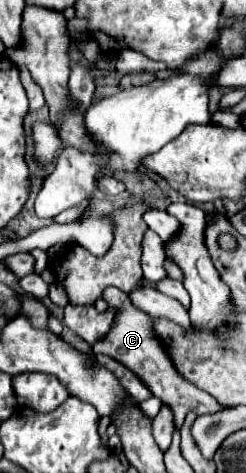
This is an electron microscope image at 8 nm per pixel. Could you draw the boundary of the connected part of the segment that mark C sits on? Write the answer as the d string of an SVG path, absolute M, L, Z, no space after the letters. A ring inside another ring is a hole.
M108 287L103 294L103 300L110 306L119 308L119 320L117 326L101 340L93 346L95 354L105 354L105 356L113 356L113 360L121 362L125 368L129 368L133 374L139 376L139 380L153 392L153 396L157 396L165 406L169 406L173 410L173 418L175 418L175 430L181 430L181 424L185 422L185 414L195 412L195 414L209 414L209 412L217 412L223 406L219 406L215 402L213 396L209 396L203 390L197 390L193 384L185 382L177 370L173 368L167 352L163 350L161 342L157 336L153 336L153 324L151 318L137 310L129 296L123 290L117 290L116 287Z

